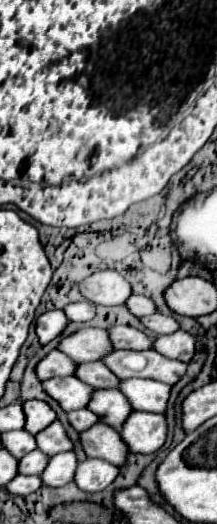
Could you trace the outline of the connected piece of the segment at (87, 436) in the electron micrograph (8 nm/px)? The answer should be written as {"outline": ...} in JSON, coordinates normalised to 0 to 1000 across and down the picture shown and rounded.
{"outline":[[[442,805],[406,821],[369,824],[369,847],[415,874],[470,874],[525,889],[562,889],[581,882],[590,855],[553,844],[553,828],[498,809]]]}

